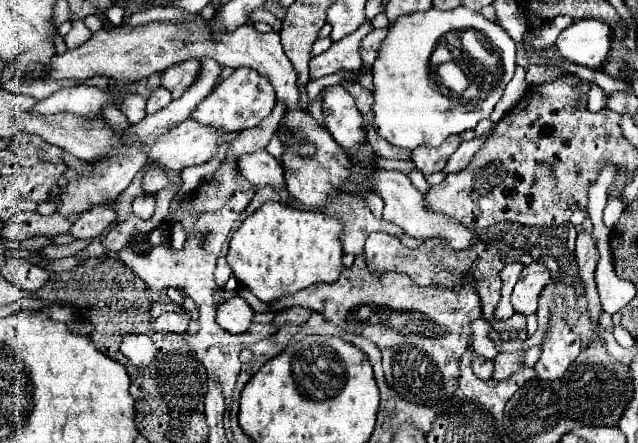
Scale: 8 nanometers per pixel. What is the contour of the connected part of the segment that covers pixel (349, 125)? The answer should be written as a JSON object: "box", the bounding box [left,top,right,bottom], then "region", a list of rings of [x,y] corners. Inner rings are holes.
{"box":[322,86,366,152],"region":[[[342,86],[324,88],[322,98],[322,112],[328,132],[342,148],[354,152],[366,142],[366,122],[358,112],[354,98]]]}

